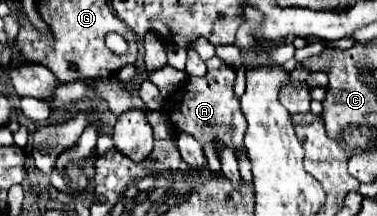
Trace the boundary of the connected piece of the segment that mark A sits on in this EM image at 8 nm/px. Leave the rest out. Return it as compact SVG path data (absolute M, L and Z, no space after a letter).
M222 64L216 70L208 70L208 74L202 78L190 78L190 82L186 84L186 94L180 96L178 106L172 114L174 126L192 134L198 142L212 142L218 148L228 146L234 152L244 150L242 130L246 130L246 118L240 110L240 102L238 102L234 90L232 90L234 78L236 78L234 68L230 68L226 64Z

